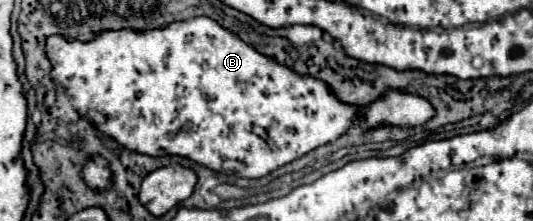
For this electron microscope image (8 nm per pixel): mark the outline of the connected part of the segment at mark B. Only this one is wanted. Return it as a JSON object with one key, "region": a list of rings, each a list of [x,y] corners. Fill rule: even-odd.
{"region":[[[204,16],[174,22],[162,30],[102,32],[88,44],[68,44],[60,36],[50,36],[46,42],[46,54],[52,62],[52,78],[66,88],[78,112],[82,116],[90,110],[104,112],[106,122],[100,130],[124,148],[150,156],[178,154],[212,170],[220,170],[224,160],[238,160],[246,166],[246,178],[262,178],[306,152],[336,140],[352,124],[354,114],[362,114],[364,128],[376,128],[382,124],[414,128],[434,116],[434,108],[426,98],[398,90],[390,90],[364,110],[342,104],[334,94],[330,94],[322,80],[300,76],[290,68],[280,66],[272,58],[258,54],[236,34]],[[254,126],[266,130],[266,140],[254,134]]]}

